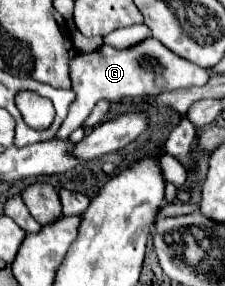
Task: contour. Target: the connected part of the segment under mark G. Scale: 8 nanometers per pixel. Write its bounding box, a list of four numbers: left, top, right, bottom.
[57,38,209,140]

